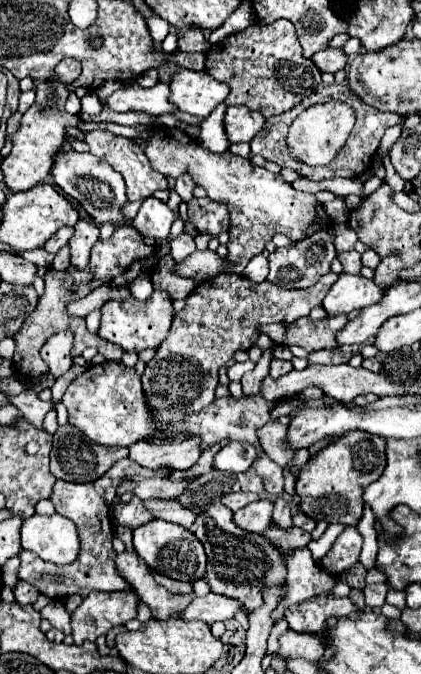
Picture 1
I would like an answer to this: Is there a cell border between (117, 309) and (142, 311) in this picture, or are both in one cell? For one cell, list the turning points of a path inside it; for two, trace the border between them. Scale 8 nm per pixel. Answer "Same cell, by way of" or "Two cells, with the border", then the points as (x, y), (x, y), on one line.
Same cell, by way of (121, 317)

